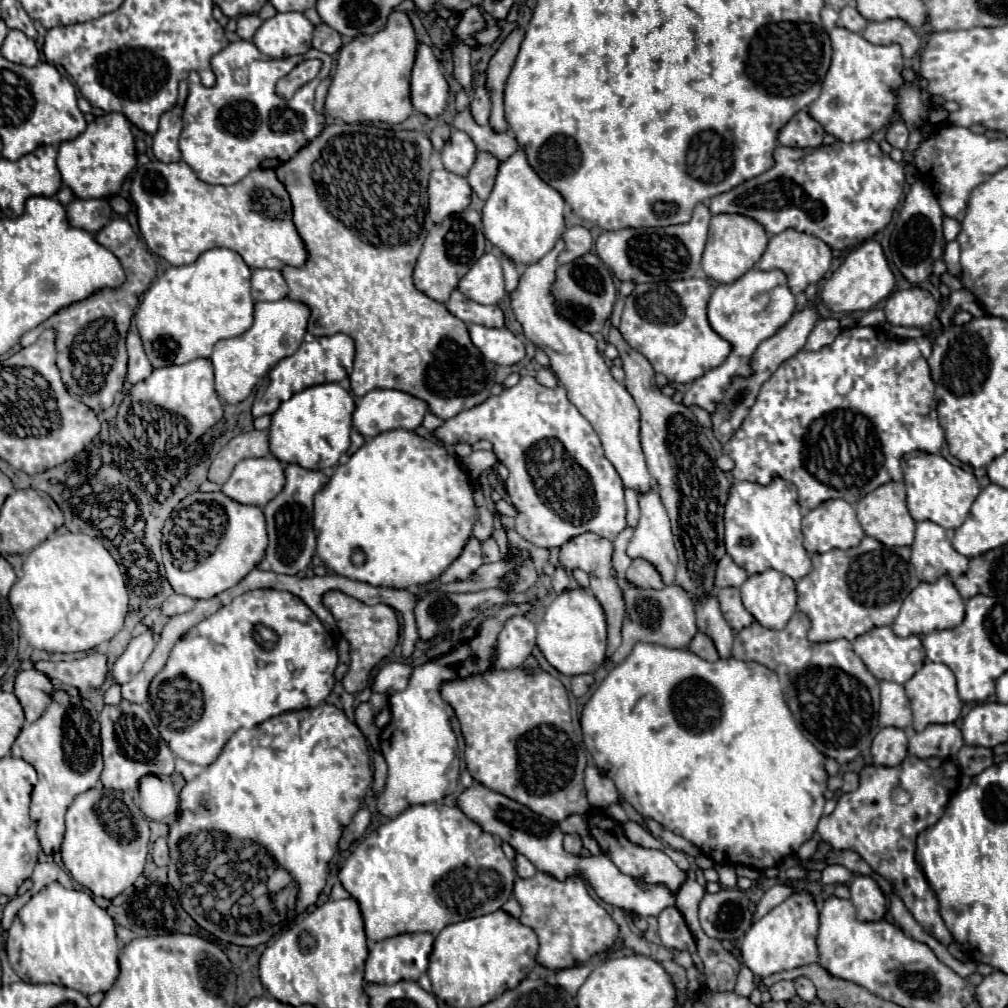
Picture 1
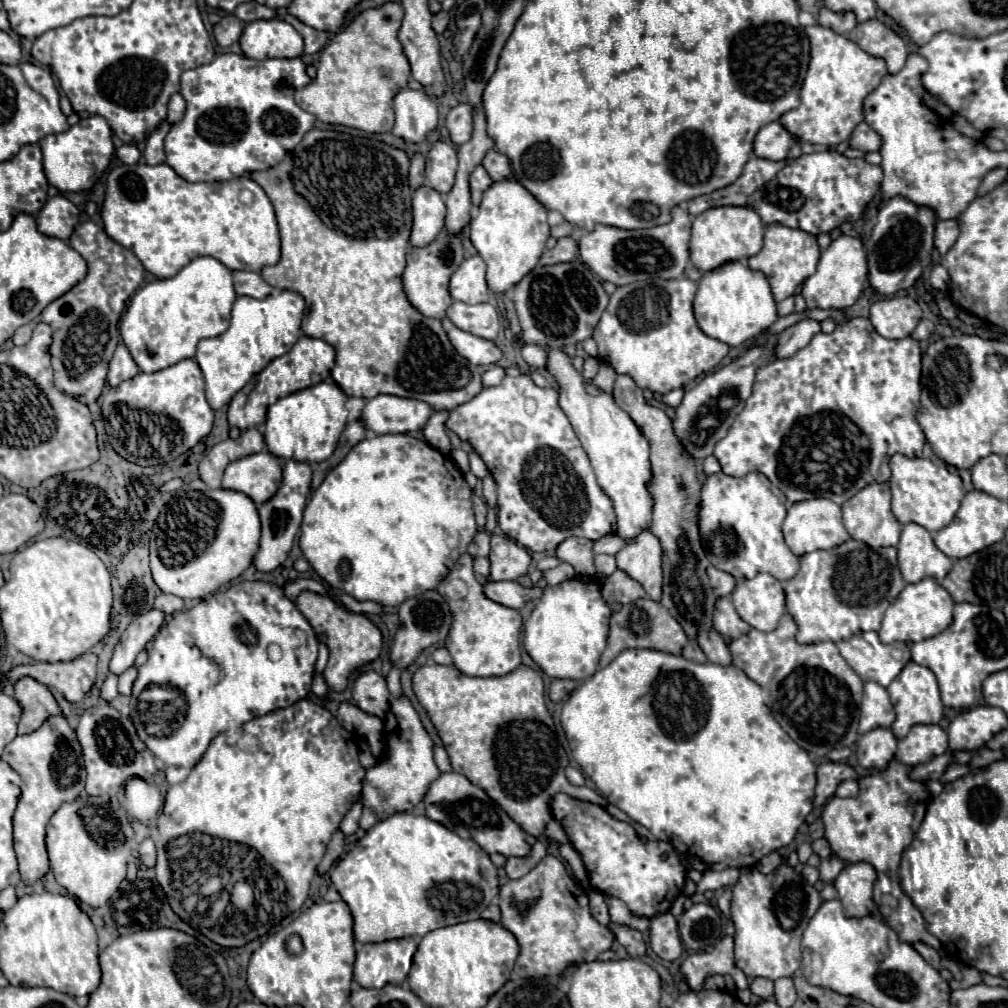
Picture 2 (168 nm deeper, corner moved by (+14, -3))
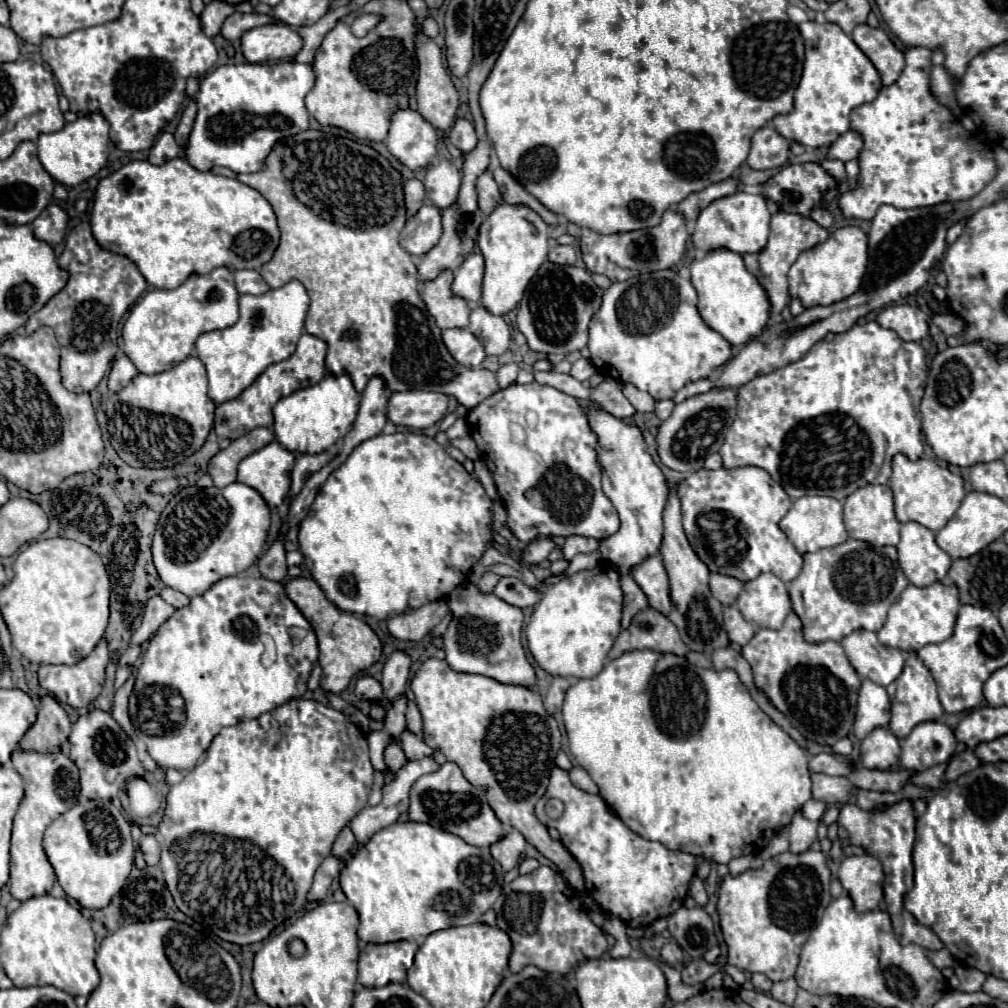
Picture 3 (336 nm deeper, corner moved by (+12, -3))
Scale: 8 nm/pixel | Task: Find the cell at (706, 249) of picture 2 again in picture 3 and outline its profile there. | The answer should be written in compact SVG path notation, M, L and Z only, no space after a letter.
M740 190L736 194L714 200L700 212L696 228L692 232L692 244L702 252L728 248L736 254L746 254L746 252L760 252L766 246L768 234L770 234L770 212L766 206L766 198L762 194L750 194Z

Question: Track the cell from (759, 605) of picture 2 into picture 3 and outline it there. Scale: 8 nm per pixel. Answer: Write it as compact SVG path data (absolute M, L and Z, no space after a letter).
M760 574L746 582L736 606L748 622L772 630L782 628L784 618L792 612L786 584L774 574Z

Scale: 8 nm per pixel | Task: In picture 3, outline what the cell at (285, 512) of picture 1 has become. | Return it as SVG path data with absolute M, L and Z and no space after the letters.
M322 452L322 454L302 454L296 458L294 462L294 470L292 470L292 486L290 486L290 498L298 496L298 492L302 490L306 478L312 474L312 472L318 472L324 464L328 464L332 458L330 452Z

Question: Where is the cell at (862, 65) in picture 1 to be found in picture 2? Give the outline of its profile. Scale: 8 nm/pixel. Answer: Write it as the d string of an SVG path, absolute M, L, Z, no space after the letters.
M816 24L808 26L806 34L810 38L810 64L800 90L800 106L786 112L780 124L804 142L836 146L846 142L856 124L862 122L862 102L886 76L886 62L866 54L860 46L832 28Z

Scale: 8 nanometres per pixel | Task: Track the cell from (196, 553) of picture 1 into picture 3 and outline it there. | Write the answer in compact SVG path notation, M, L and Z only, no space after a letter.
M232 482L226 488L186 486L160 514L152 554L160 580L188 598L206 592L214 582L248 570L262 554L270 510L250 486Z

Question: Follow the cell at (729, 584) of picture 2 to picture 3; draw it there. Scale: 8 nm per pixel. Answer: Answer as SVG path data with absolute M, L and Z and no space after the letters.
M710 574L710 592L724 606L734 604L736 598L738 598L738 594L740 594L740 590L742 590L742 582L740 580L736 580L732 576Z

